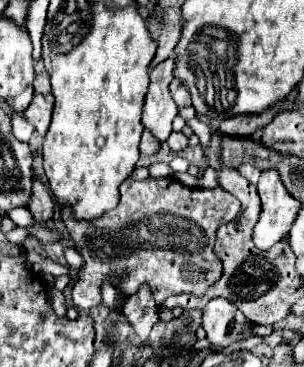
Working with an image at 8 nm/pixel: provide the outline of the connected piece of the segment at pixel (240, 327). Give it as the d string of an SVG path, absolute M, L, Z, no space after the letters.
M212 298L206 304L202 328L206 330L208 340L218 348L226 348L236 340L252 336L252 324L226 298Z

